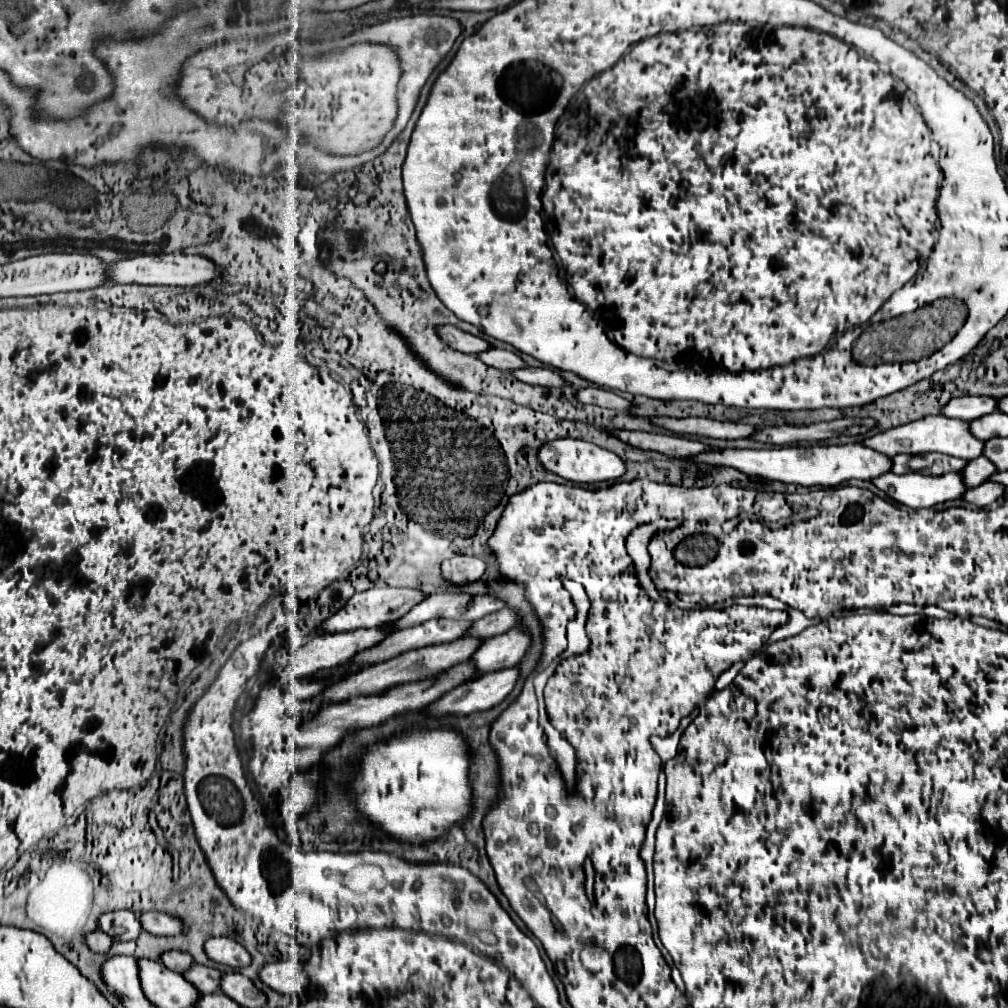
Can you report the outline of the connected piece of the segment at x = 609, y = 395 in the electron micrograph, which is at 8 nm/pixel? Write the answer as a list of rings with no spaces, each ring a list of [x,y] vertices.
[[[582,388],[576,392],[576,400],[582,404],[596,404],[602,408],[612,408],[612,410],[630,410],[632,408],[632,404],[628,400],[614,394],[612,390],[604,390],[604,388]]]

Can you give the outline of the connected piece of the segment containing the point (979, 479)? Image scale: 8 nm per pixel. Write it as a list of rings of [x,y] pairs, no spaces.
[[[978,456],[976,460],[966,462],[966,466],[960,470],[960,474],[962,474],[964,486],[978,486],[978,484],[986,482],[986,480],[992,476],[994,470],[996,470],[996,468],[990,466],[984,456]]]

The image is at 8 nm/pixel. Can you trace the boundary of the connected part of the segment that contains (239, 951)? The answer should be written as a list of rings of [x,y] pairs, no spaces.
[[[210,938],[204,944],[204,952],[210,960],[224,964],[224,966],[232,966],[232,968],[248,966],[252,962],[246,948],[230,938]]]

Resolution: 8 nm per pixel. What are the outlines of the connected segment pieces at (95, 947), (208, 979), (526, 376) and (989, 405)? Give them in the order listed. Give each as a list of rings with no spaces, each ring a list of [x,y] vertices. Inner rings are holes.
[[[92,932],[92,934],[86,934],[86,946],[92,950],[92,952],[98,952],[98,954],[106,954],[110,950],[114,940],[110,940],[104,932]]]
[[[192,964],[184,974],[184,978],[190,984],[194,984],[194,988],[200,994],[202,992],[218,992],[218,976],[220,976],[218,970],[202,966],[202,964]]]
[[[526,366],[526,368],[512,370],[512,374],[522,382],[538,384],[538,386],[562,386],[564,384],[564,380],[548,368],[530,368],[530,366]]]
[[[962,396],[962,398],[952,398],[944,408],[942,416],[946,418],[956,418],[962,422],[970,422],[978,416],[986,416],[996,412],[994,408],[994,398],[988,396]]]

